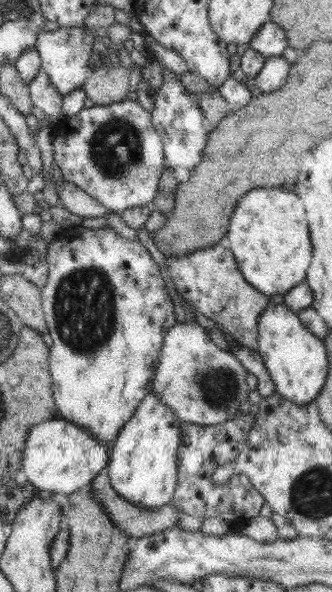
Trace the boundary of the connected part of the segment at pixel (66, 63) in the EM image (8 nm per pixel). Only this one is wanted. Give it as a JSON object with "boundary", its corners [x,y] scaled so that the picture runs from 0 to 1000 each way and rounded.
{"boundary":[[[256,42],[235,46],[187,46],[169,52],[120,52],[108,66],[108,84],[123,96],[123,117],[133,118],[157,144],[187,159],[241,150],[274,128],[277,118],[265,113],[274,90],[304,73],[283,63],[280,52]]]}

